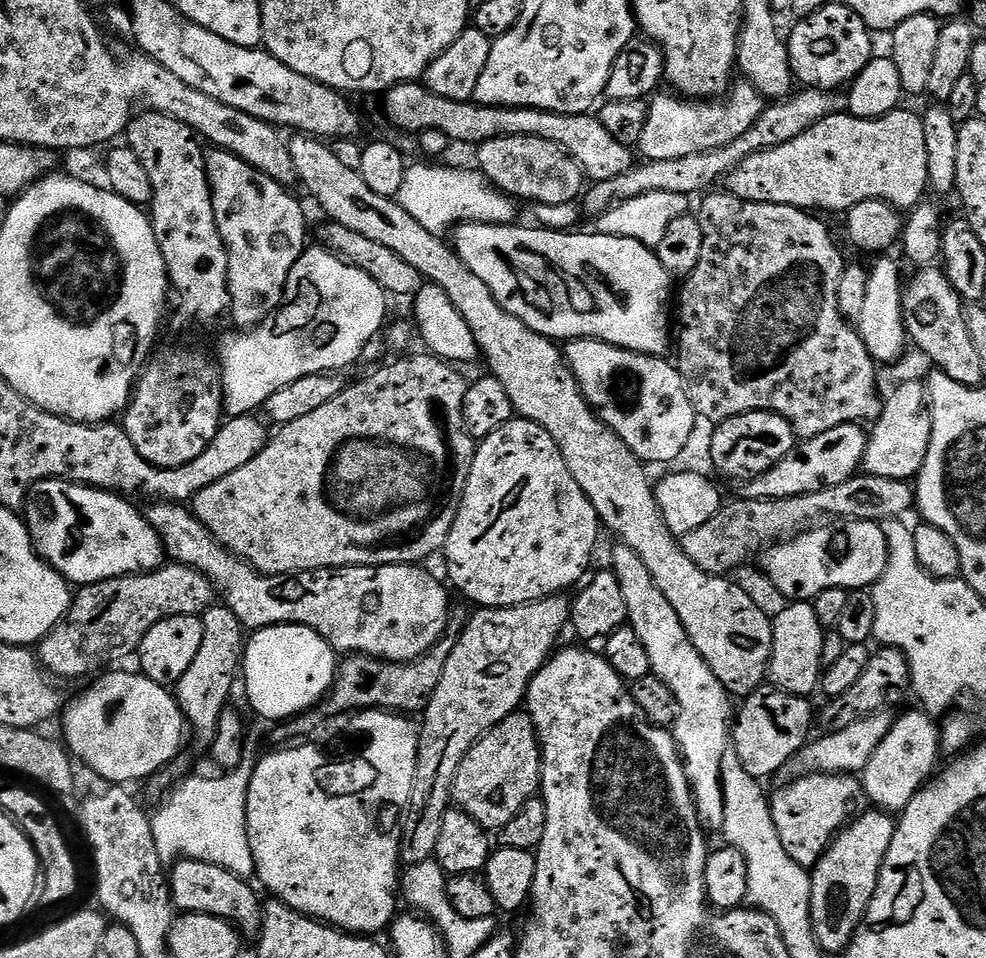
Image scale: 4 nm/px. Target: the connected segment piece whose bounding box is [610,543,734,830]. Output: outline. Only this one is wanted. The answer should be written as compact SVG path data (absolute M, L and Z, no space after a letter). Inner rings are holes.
M617 543L612 552L611 571L622 586L622 598L626 598L628 624L638 634L642 646L646 646L646 658L650 658L651 675L657 676L674 694L676 699L676 721L670 726L676 747L680 749L680 759L684 762L684 773L692 787L692 797L696 799L696 812L705 829L716 830L724 827L724 791L720 775L722 758L730 744L730 721L734 716L734 704L730 693L714 678L714 670L706 666L702 654L690 642L674 606L666 602L666 594L658 590L650 570L634 550Z

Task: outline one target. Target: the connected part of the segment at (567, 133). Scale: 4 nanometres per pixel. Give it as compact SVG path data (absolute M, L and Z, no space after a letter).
M420 82L395 84L383 93L382 100L389 122L401 128L404 134L442 130L449 141L456 143L457 140L460 144L471 146L485 144L494 138L546 138L546 142L554 142L572 156L583 170L585 181L594 184L618 178L618 174L626 174L626 170L634 167L633 149L622 146L622 142L614 139L596 114L554 114L533 108L499 108L477 104L472 100L451 100L442 98L442 94L434 94Z

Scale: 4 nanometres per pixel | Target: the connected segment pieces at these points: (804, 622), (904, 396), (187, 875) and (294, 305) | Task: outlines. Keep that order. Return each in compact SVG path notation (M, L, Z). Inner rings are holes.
M788 602L783 606L785 608L777 616L771 617L772 661L768 663L767 679L771 687L778 688L781 692L808 698L812 691L820 688L824 668L822 646L826 629L822 622L818 622L818 614L814 614L811 602Z
M908 380L900 384L883 401L880 417L867 433L868 445L862 465L863 471L878 478L911 481L920 475L930 450L932 413L926 407L926 388L923 383Z
M179 859L171 865L167 881L172 893L172 903L181 913L210 914L214 918L230 922L241 937L259 937L260 927L264 924L261 893L255 887L252 889L247 879L235 876L230 870L210 862Z
M305 247L304 253L290 270L282 303L276 311L256 327L231 330L220 340L218 367L220 383L224 385L224 410L229 417L246 416L263 409L274 390L282 390L282 386L290 386L290 382L298 382L298 378L317 376L320 372L339 373L344 370L340 368L350 367L363 354L364 347L379 332L381 335L385 327L384 315L388 312L390 300L378 282L327 248L312 247Z

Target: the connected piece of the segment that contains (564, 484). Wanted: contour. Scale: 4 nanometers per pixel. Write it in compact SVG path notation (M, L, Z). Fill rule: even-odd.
M513 418L498 430L494 430L486 439L479 441L476 457L470 470L470 478L466 482L460 499L460 509L442 549L442 557L444 556L445 562L448 563L449 577L447 576L447 579L450 584L450 579L452 579L451 587L453 589L456 587L466 599L473 600L473 605L481 608L522 606L547 596L564 594L569 591L567 588L575 589L589 575L588 567L592 564L592 555L596 552L596 539L599 538L600 532L602 533L602 525L598 514L594 510L590 498L586 498L586 494L582 494L582 486L578 486L578 482L574 482L574 474L570 474L570 470L566 470L566 462L554 442L554 438L550 438L550 434L546 434L546 430L540 424Z

